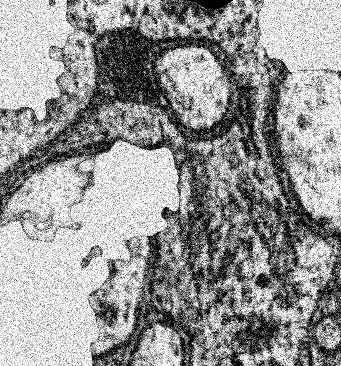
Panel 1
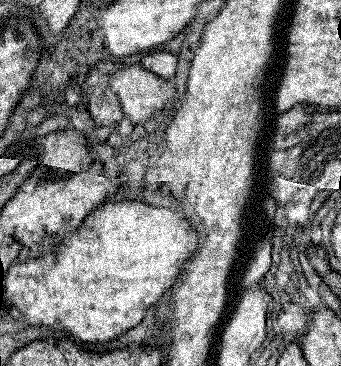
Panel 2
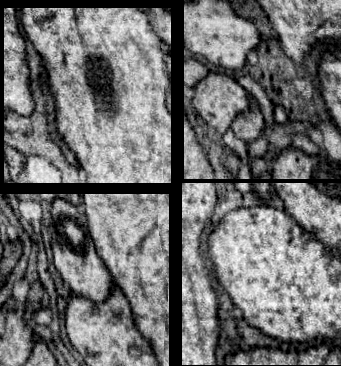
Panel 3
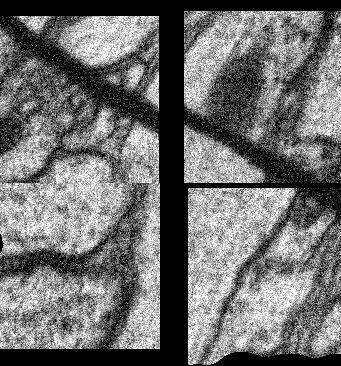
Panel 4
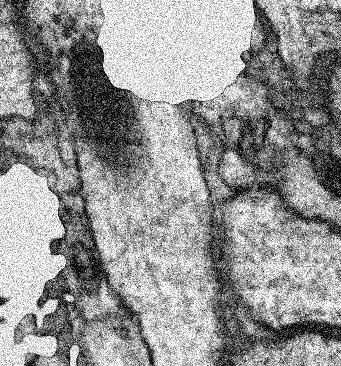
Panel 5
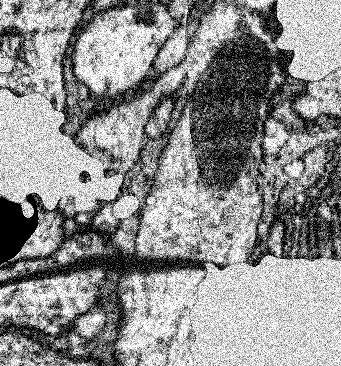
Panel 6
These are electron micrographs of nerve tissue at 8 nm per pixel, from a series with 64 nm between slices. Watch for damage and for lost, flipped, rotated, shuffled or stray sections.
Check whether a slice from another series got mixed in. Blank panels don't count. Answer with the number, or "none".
1

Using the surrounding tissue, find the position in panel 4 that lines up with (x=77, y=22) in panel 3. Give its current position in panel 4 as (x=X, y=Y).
(x=267, y=35)

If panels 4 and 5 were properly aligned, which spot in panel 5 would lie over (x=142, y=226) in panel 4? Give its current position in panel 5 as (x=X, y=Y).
(x=205, y=298)

